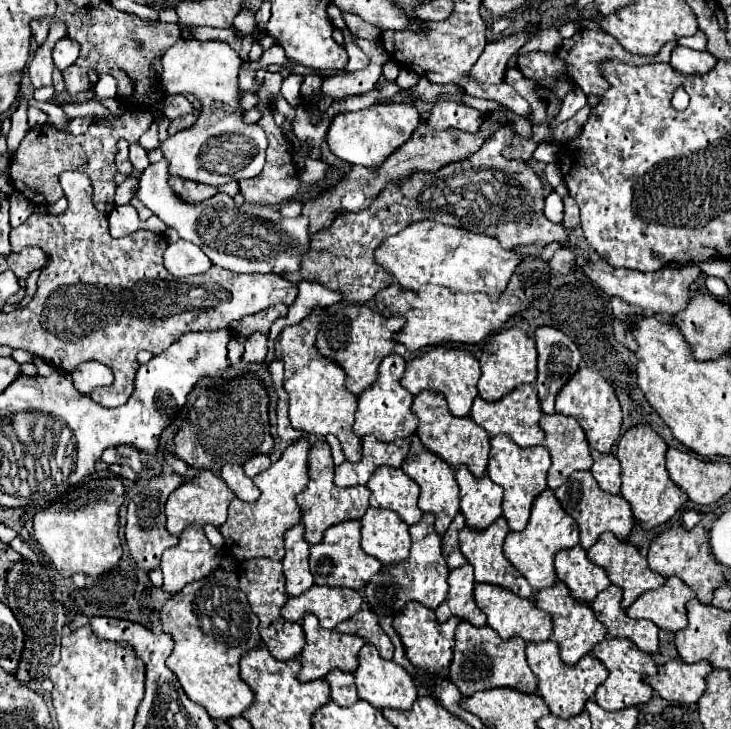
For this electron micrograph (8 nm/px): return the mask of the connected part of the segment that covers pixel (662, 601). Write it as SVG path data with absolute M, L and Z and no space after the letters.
M668 577L666 583L658 589L642 593L628 609L628 617L632 619L648 619L660 629L680 631L688 625L686 603L696 595L684 581L678 577Z

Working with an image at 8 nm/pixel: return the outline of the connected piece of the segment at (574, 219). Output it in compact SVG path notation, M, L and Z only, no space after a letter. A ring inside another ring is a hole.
M570 195L564 197L564 221L562 221L562 225L566 229L576 229L580 225L580 211L578 211L576 201Z

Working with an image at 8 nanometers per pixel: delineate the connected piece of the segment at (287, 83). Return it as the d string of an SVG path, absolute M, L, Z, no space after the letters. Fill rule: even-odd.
M288 75L284 77L284 83L282 83L282 95L284 99L290 103L290 107L298 107L300 105L300 83L302 83L302 75Z

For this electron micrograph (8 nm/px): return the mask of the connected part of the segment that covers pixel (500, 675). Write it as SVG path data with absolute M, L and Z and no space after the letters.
M460 621L456 631L456 647L454 647L454 659L450 665L450 681L458 687L458 691L464 697L470 697L476 691L482 689L494 689L494 687L510 687L520 693L536 693L538 679L530 671L524 655L526 643L520 641L520 637L514 637L510 641L502 641L494 629L486 627L472 627L468 621Z

